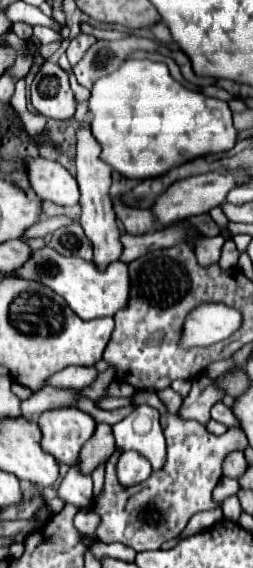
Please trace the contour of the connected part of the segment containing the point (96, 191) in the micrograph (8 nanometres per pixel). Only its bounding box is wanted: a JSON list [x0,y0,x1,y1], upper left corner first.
[76,124,122,270]

